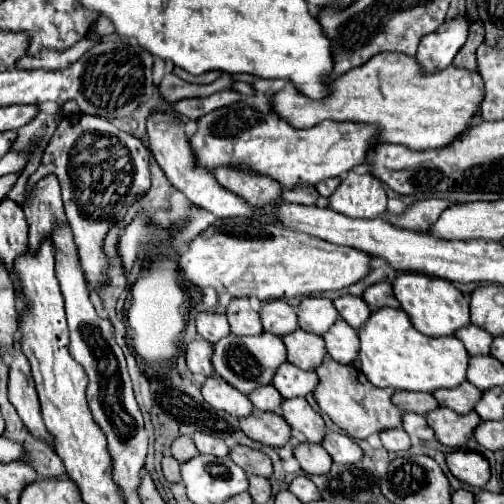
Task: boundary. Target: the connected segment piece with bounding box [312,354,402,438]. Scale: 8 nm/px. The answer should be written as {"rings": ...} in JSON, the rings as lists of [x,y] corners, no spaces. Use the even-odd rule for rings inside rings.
{"rings":[[[328,354],[324,356],[322,364],[314,368],[318,374],[316,390],[312,392],[320,410],[330,416],[330,420],[342,428],[350,438],[368,438],[374,432],[382,432],[386,428],[400,428],[402,412],[390,402],[390,396],[394,394],[392,388],[376,388],[364,378],[360,370],[356,370],[352,364],[338,364]]]}

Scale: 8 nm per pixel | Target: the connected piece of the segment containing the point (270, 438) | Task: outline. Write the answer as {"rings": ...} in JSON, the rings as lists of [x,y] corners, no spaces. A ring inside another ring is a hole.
{"rings":[[[252,410],[250,416],[240,418],[240,430],[262,444],[268,446],[284,446],[290,440],[290,426],[280,418],[280,414],[274,412],[260,412]]]}

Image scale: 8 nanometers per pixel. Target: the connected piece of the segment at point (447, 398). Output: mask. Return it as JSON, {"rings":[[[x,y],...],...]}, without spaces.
{"rings":[[[462,382],[456,388],[434,390],[432,394],[434,394],[434,398],[438,400],[440,406],[446,406],[446,408],[458,412],[458,414],[468,414],[470,410],[474,410],[474,404],[480,400],[482,390],[478,390],[470,382]]]}

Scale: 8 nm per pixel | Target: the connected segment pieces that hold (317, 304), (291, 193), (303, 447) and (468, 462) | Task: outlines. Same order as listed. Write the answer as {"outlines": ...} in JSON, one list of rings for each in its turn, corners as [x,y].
{"outlines":[[[[308,296],[308,298],[302,298],[298,306],[300,328],[318,336],[322,336],[338,318],[340,314],[336,312],[336,308],[332,306],[332,300],[328,298]]],[[[296,187],[296,190],[282,190],[282,200],[296,204],[314,204],[318,198],[318,192],[314,187]]],[[[302,442],[294,446],[294,456],[306,474],[326,474],[332,466],[332,458],[320,444]]],[[[454,450],[446,454],[448,470],[462,482],[482,488],[490,478],[490,466],[488,460],[472,450]]]]}

